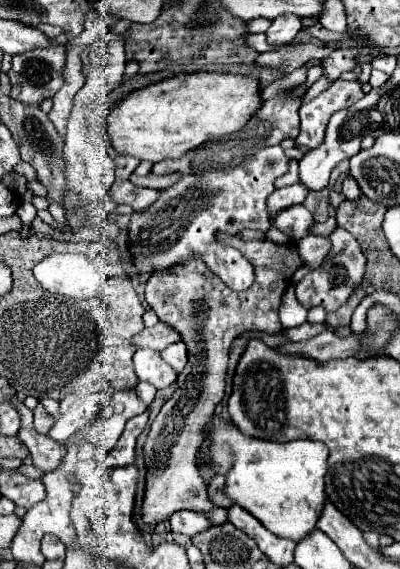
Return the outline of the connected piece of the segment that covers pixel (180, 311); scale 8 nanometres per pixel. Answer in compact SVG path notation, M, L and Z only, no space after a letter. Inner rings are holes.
M223 234L221 242L231 246L235 244L235 248L239 248L241 254L245 254L245 258L253 264L255 282L249 290L239 294L229 290L215 274L209 274L209 270L205 270L201 262L185 262L185 266L157 272L149 276L145 288L145 300L155 310L157 318L177 328L189 348L189 362L177 378L177 388L151 424L149 436L143 444L147 474L141 518L149 526L169 520L171 514L185 508L209 514L213 524L227 522L227 508L219 508L209 500L207 484L199 476L199 470L195 466L195 454L205 442L207 432L211 430L211 416L215 412L215 406L225 396L225 374L229 360L227 352L231 342L243 332L255 330L275 334L283 330L277 316L281 296L287 290L295 270L303 266L295 242L287 242L287 246L269 240L241 242L237 236L225 238ZM273 258L281 260L273 262Z

